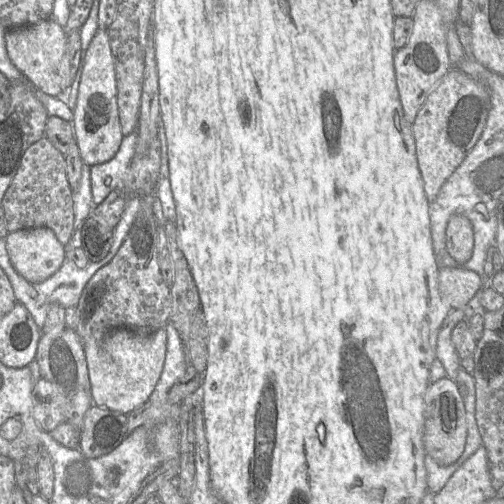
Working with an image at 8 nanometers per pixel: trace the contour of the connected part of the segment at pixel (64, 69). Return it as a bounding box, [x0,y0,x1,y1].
[5,18,73,96]

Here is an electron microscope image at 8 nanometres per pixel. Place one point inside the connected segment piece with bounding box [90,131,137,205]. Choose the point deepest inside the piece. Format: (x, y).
(105, 177)

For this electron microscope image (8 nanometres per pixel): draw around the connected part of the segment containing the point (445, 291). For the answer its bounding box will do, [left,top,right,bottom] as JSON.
[438,267,487,308]

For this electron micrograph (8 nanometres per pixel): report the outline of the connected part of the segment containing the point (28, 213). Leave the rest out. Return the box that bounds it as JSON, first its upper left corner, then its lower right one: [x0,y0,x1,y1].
[1,136,74,246]

